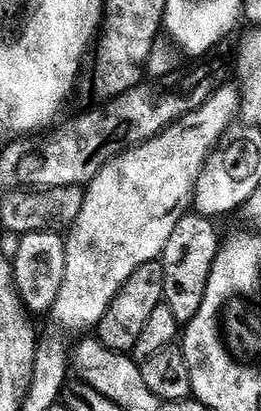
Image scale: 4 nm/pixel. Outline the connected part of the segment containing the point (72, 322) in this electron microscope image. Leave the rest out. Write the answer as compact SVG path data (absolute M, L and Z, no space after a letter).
M226 85L217 88L211 98L202 107L188 112L175 120L164 131L153 139L122 152L98 173L85 187L83 210L73 222L65 239L66 268L63 274L62 287L59 289L54 307L48 311L47 319L58 336L76 340L90 334L103 321L103 313L115 301L119 289L139 269L139 265L156 263L162 258L171 233L181 218L190 210L193 192L206 160L215 151L219 142L226 136L239 113L239 95Z

